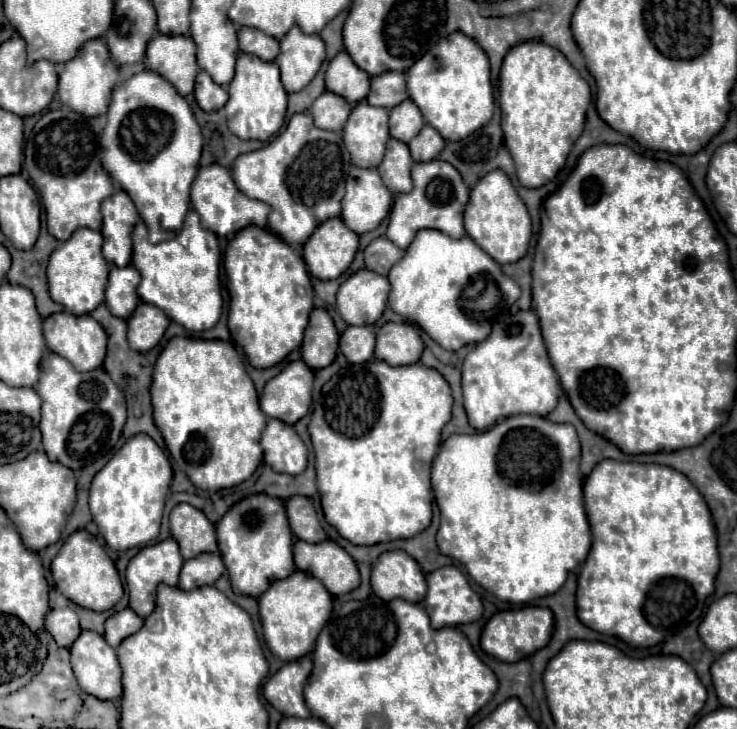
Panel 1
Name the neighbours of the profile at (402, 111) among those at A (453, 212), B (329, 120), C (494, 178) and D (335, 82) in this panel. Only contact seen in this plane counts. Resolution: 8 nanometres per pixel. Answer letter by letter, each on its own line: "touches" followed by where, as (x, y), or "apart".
A: apart
B: apart
C: apart
D: apart

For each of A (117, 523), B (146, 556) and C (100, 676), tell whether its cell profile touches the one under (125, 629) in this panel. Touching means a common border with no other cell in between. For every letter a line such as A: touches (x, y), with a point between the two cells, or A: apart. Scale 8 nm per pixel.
A: apart
B: touches (135, 612)
C: touches (107, 642)

